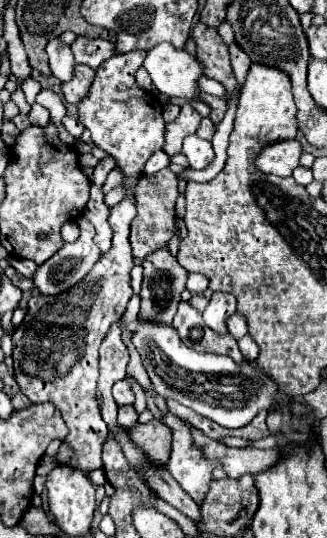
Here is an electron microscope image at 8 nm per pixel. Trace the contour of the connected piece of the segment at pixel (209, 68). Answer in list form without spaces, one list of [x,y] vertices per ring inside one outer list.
[[[198,22],[192,30],[192,38],[196,42],[196,58],[204,64],[204,74],[218,80],[226,88],[228,96],[232,96],[238,88],[238,82],[230,68],[228,46],[222,42],[218,30]]]

